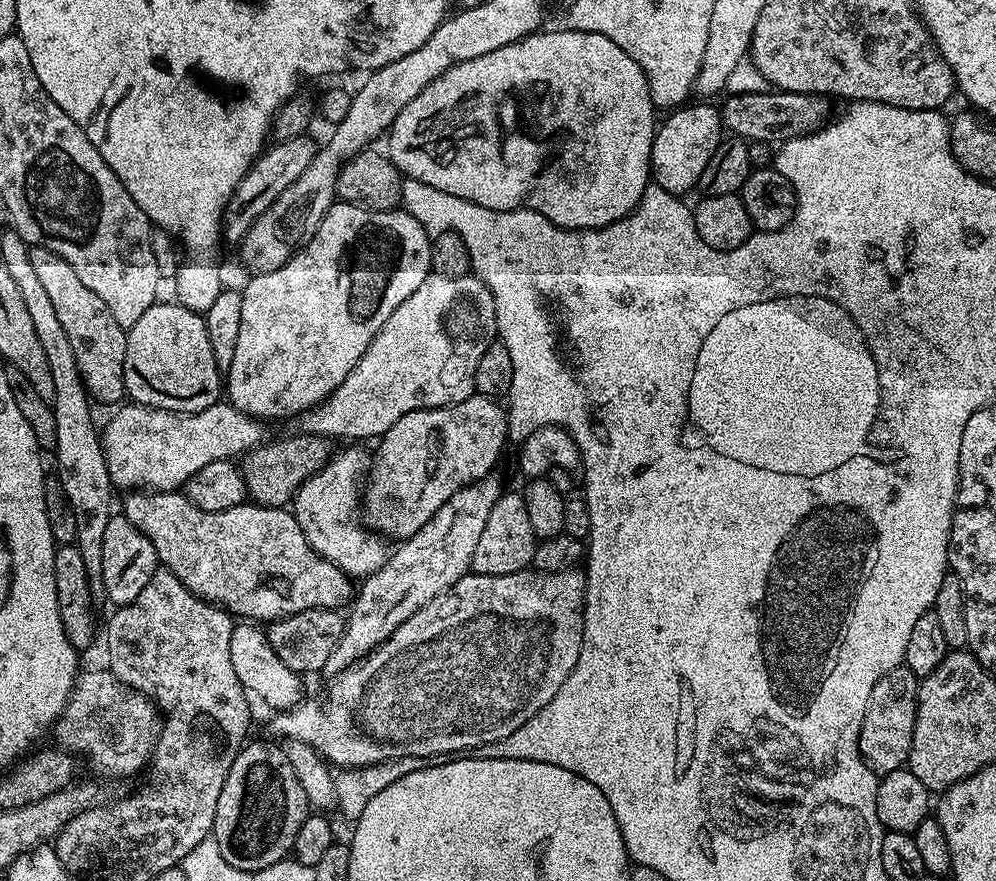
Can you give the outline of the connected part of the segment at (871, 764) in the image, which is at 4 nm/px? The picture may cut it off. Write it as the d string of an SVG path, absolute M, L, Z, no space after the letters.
M906 666L890 670L870 690L870 702L860 731L860 755L863 763L877 774L893 772L905 767L910 754L916 717L918 677Z

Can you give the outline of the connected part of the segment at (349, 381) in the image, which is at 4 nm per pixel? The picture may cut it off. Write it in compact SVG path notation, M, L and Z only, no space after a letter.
M429 274L422 286L418 286L418 290L414 290L414 294L410 294L410 298L406 298L406 302L402 302L386 322L382 322L378 334L370 346L366 346L366 354L362 354L358 366L346 374L346 382L334 389L320 405L299 417L299 431L325 438L337 436L344 440L340 442L368 442L364 440L371 436L383 437L398 418L420 408L448 408L462 402L476 392L474 370L478 368L478 358L482 358L496 335L492 295L476 275L446 278Z

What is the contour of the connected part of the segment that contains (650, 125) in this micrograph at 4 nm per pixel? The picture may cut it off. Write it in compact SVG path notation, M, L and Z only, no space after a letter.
M567 31L533 32L531 36L523 36L510 46L502 46L502 50L462 62L430 82L430 86L426 86L426 90L422 90L422 94L418 94L418 98L414 98L414 102L410 102L400 115L399 171L409 179L426 182L426 186L434 186L434 190L446 190L446 194L454 194L454 198L466 198L486 210L509 212L515 208L533 208L560 228L605 228L630 215L639 206L644 191L649 188L652 174L652 143L658 127L658 109L652 103L648 79L642 66L638 66L638 62L634 62L634 58L630 58L622 46L610 42L606 34Z

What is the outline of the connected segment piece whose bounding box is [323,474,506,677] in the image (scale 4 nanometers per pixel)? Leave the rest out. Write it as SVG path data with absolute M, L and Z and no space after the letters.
M489 474L487 476L483 476L482 479L476 480L473 484L466 484L463 488L458 489L453 496L450 498L450 502L446 502L441 508L434 513L434 515L423 524L423 526L414 533L413 536L407 537L403 541L404 544L400 549L393 551L387 562L383 564L383 566L375 572L374 575L367 577L363 581L364 584L359 585L358 591L355 593L354 599L351 601L350 609L352 608L352 613L347 613L346 623L344 625L344 632L340 635L340 641L336 643L334 646L334 650L330 654L330 658L326 658L326 662L324 663L323 671L327 673L329 677L336 676L340 672L345 672L351 664L357 663L361 658L368 655L369 652L375 650L375 648L380 645L380 643L388 638L390 634L394 634L394 630L398 626L402 626L402 622L406 622L406 618L410 618L414 614L418 614L418 610L422 610L426 606L426 602L430 602L434 598L438 598L438 594L442 594L447 588L452 588L454 586L454 582L458 582L462 577L469 575L470 569L472 568L472 555L474 554L474 550L478 546L478 538L482 538L482 530L486 530L486 518L490 518L490 510L494 510L494 506L500 501L500 497L504 495L506 491L506 485L503 484L502 481L496 477L496 474Z

